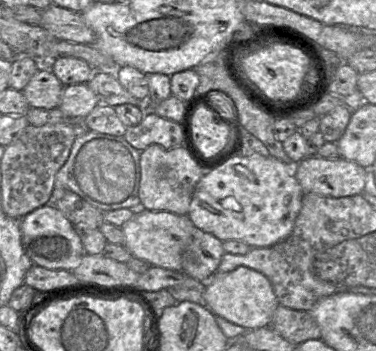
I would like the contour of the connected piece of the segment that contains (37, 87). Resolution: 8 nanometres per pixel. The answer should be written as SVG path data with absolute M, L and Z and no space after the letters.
M42 66L22 91L30 108L59 108L64 85L47 66Z

